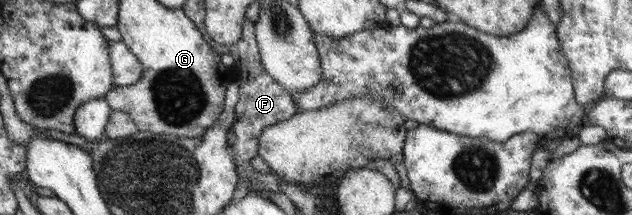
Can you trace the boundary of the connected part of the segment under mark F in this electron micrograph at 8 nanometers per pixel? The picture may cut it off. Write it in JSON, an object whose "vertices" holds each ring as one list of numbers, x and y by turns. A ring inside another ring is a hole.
{"vertices":[[245,21,243,36,236,44,226,46,214,42,213,47,221,53,232,54,235,59,234,66,240,68,237,80,240,84,239,99,235,106,236,121,232,125,232,130,236,134,236,143,230,149,233,151,234,158,238,160,241,175,256,181,254,184,262,190,260,194,266,198,269,198,270,192,284,192,283,185,289,183,283,177,280,178,272,172,258,173,250,166,249,160,258,154,259,138,264,129,295,117,297,110,294,107,292,95,280,83,277,83,263,66,259,45,255,39,255,22]]}

